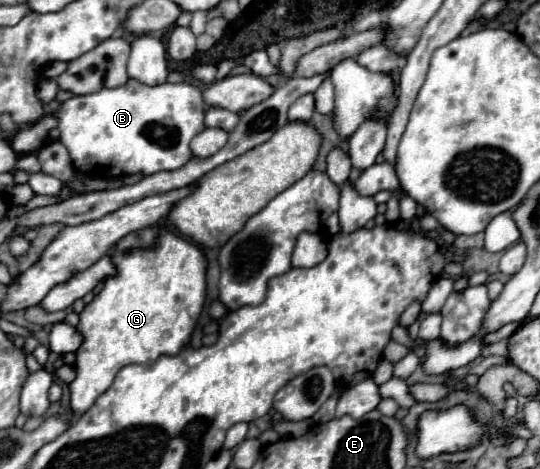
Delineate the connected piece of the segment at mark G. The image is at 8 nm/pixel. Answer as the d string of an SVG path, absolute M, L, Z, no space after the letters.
M146 227L122 237L112 253L112 263L116 265L116 275L104 281L102 291L80 313L78 331L84 335L84 343L76 351L76 379L70 383L70 407L74 413L88 411L108 385L112 385L122 367L130 363L152 363L160 355L176 355L188 345L204 305L206 259L202 251L164 227Z

